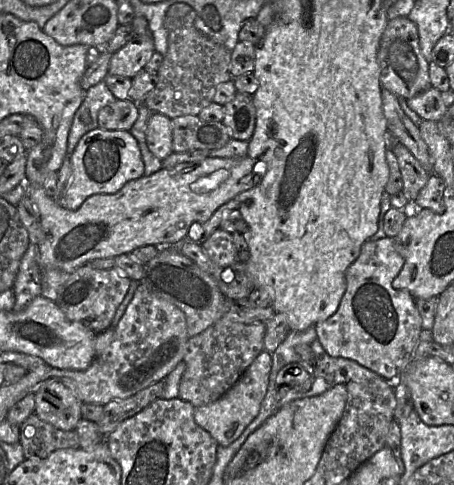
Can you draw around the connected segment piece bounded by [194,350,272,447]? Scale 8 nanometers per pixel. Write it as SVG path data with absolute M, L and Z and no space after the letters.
M263 350L222 397L211 404L195 408L195 422L206 430L218 445L227 447L234 442L258 414L267 392L271 365L271 353Z

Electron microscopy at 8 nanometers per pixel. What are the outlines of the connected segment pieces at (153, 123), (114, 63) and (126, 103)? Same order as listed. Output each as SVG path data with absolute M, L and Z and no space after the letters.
M154 112L145 131L146 144L151 153L161 161L172 152L172 122L169 117Z
M151 35L134 37L112 54L108 74L132 79L140 72L155 52Z
M116 99L99 111L98 127L103 130L130 131L138 115L138 104L130 99Z

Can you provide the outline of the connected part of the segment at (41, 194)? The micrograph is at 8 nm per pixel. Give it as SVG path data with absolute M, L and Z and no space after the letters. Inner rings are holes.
M248 156L242 158L206 157L201 161L185 162L173 168L161 168L153 174L128 181L114 194L94 194L88 197L76 211L67 210L54 198L46 195L43 186L27 185L27 194L37 208L46 233L38 246L38 264L41 269L60 269L67 273L88 262L100 258L115 258L130 254L138 247L156 245L159 248L183 243L189 227L194 222L204 223L224 203L241 192L253 188L263 176L263 162ZM261 167L261 172L255 172Z

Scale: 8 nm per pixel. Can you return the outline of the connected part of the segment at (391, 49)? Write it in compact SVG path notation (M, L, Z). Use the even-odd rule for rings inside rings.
M396 17L387 21L378 50L380 83L398 98L409 99L427 90L431 85L429 63L423 56L416 24L408 17Z

